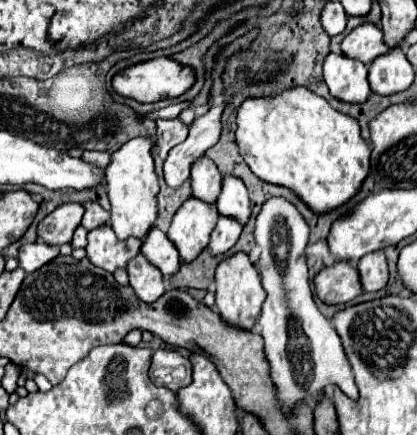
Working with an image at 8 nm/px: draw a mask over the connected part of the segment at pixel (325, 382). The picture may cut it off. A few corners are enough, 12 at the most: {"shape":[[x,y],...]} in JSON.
{"shape":[[272,196],[254,226],[258,326],[284,412],[358,398],[314,302],[310,226]]}

